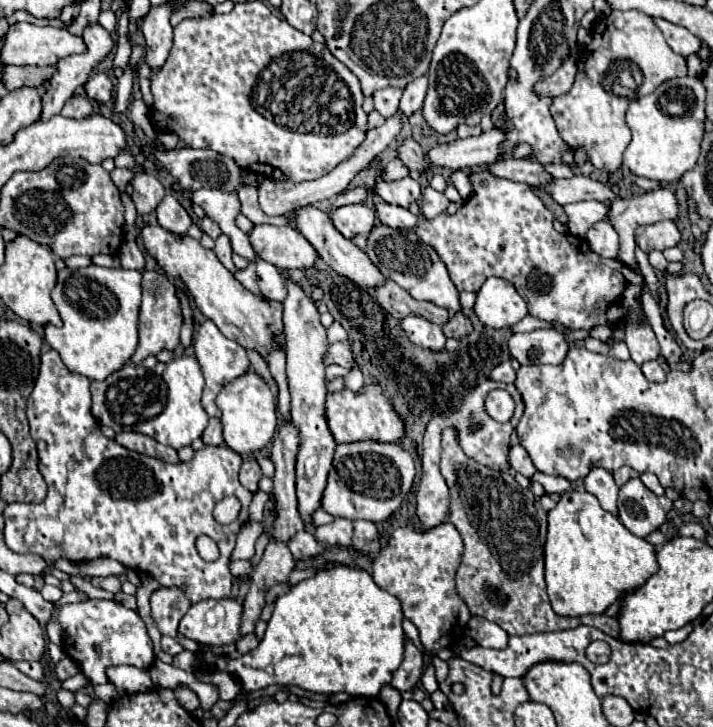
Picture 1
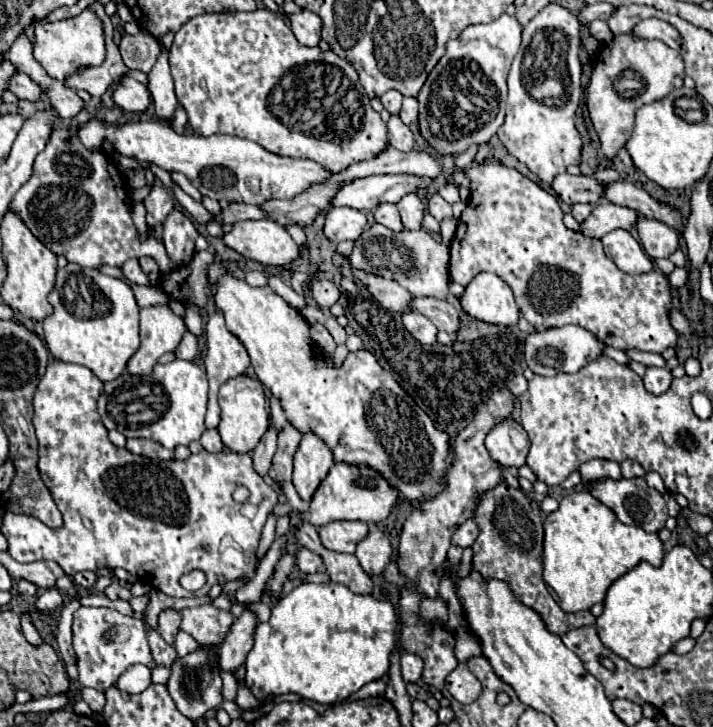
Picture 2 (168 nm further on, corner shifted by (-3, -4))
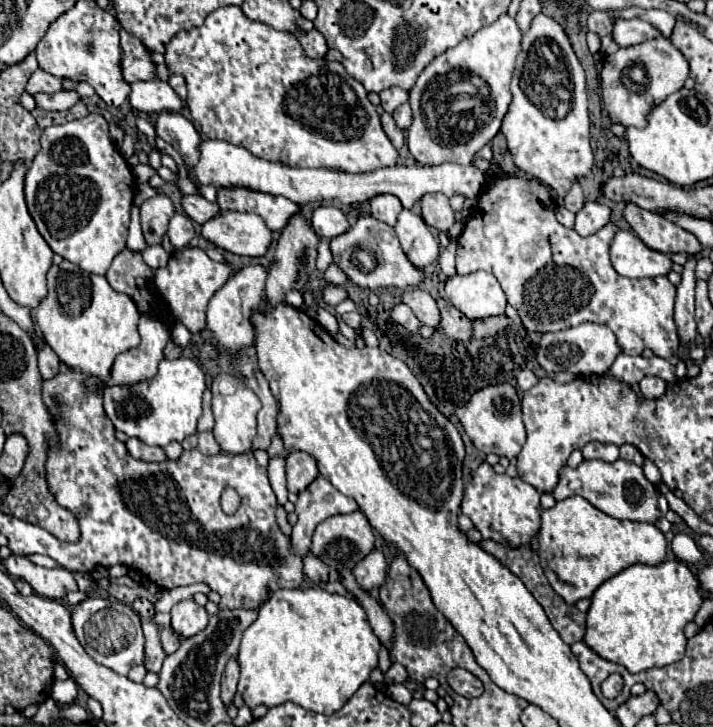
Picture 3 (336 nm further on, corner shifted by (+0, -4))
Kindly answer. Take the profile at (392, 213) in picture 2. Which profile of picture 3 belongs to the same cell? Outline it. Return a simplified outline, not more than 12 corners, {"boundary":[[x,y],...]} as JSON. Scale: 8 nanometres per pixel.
{"boundary":[[393,195],[371,199],[371,215],[387,225],[395,223],[401,201]]}

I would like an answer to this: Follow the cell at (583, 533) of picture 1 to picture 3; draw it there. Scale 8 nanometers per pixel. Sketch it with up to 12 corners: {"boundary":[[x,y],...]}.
{"boundary":[[581,495],[541,513],[539,559],[567,603],[629,565],[659,565],[665,535]]}

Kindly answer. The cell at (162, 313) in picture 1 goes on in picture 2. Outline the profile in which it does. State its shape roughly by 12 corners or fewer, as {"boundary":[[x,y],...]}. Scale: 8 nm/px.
{"boundary":[[168,305],[140,309],[130,375],[150,375],[174,351],[184,321]]}

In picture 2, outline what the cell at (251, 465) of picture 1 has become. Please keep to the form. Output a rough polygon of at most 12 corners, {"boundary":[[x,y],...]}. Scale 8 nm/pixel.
{"boundary":[[276,429],[262,435],[252,451],[254,469],[266,475],[276,453]]}

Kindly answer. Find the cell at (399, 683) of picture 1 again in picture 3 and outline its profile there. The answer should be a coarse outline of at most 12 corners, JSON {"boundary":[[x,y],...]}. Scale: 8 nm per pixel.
{"boundary":[[393,663],[385,673],[385,683],[405,683],[407,671],[399,663]]}

